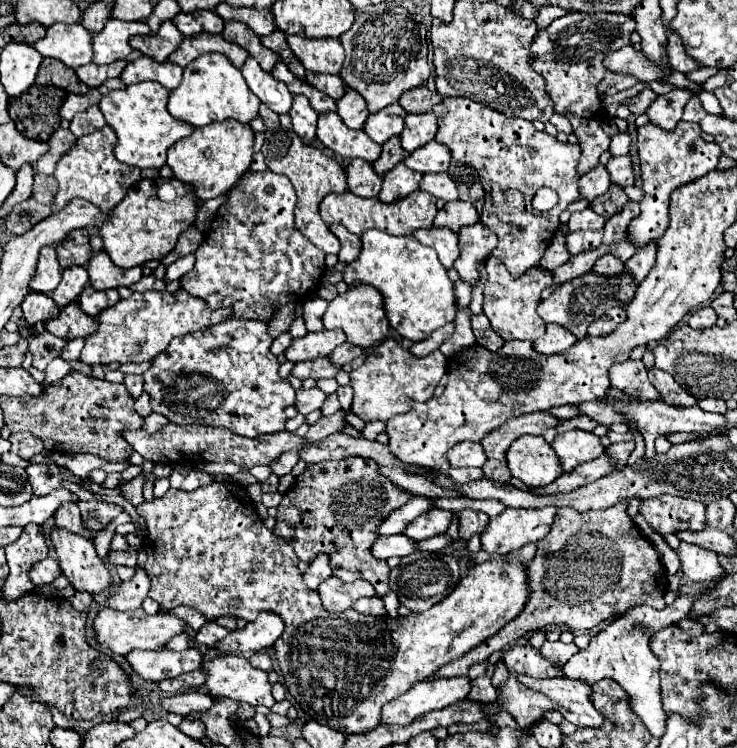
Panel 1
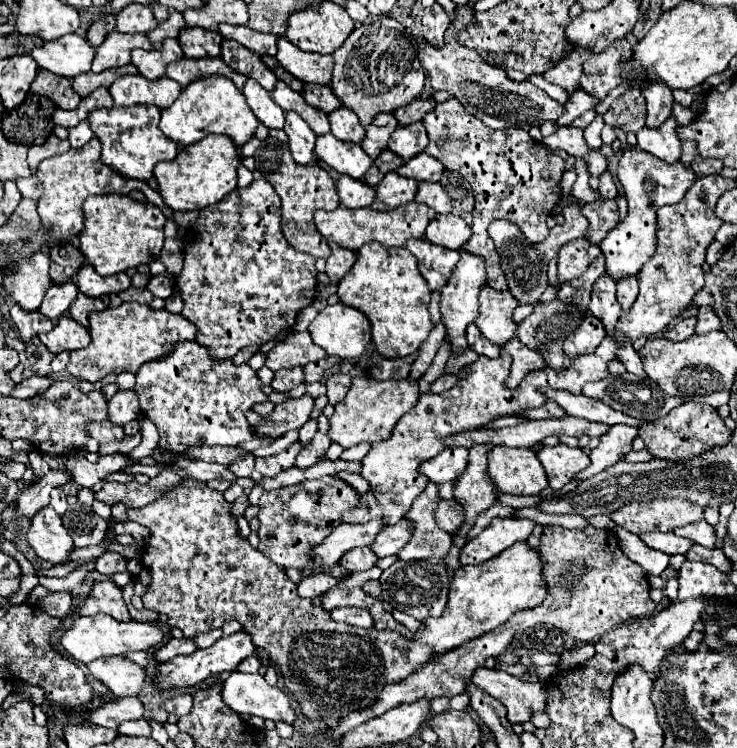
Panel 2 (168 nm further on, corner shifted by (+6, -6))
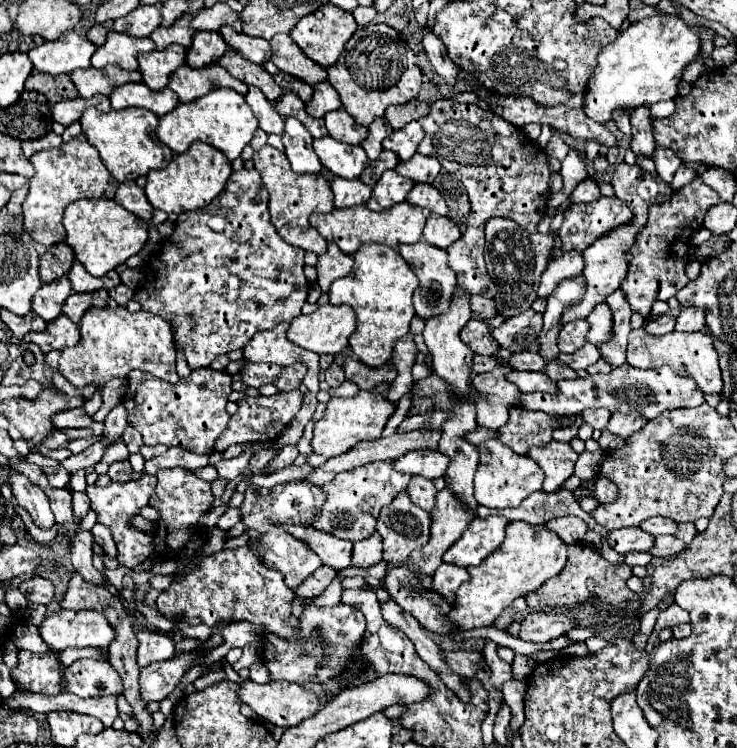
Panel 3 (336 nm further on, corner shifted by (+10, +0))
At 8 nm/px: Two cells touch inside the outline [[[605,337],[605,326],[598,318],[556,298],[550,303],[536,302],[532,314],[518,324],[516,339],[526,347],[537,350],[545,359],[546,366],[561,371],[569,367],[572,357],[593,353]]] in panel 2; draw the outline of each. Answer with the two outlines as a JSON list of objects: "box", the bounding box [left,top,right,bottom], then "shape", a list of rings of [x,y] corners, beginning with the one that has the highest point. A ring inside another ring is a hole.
[{"box":[516,298,587,371],"shape":[[[559,298],[550,303],[536,302],[532,314],[518,324],[516,339],[519,339],[526,347],[537,350],[545,359],[546,366],[561,371],[569,367],[572,358],[563,351],[563,342],[580,327],[587,315],[587,311],[582,312],[574,304],[562,302]]]},{"box":[563,314,606,357],"shape":[[[588,314],[580,327],[573,331],[563,342],[563,351],[569,357],[593,353],[599,347],[603,338],[606,337],[606,330],[603,323]]]}]

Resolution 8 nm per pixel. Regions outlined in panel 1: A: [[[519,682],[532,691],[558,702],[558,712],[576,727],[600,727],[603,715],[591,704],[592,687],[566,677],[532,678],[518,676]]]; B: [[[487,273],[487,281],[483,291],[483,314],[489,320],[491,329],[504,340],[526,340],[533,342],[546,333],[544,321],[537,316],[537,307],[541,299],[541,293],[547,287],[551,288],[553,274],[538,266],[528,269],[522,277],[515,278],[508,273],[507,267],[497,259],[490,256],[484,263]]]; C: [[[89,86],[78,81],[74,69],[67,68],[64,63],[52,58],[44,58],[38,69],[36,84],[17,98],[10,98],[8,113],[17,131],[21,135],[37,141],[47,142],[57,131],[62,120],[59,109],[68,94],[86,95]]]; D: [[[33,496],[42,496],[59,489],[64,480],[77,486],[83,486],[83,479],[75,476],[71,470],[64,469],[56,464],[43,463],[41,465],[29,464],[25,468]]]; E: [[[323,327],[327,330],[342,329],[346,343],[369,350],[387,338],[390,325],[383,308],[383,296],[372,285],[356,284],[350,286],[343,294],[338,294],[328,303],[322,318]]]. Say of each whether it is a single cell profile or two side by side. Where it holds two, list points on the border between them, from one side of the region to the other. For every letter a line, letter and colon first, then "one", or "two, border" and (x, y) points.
A: one
B: one
C: two, border (36, 84), (61, 88), (67, 94)
D: one
E: one

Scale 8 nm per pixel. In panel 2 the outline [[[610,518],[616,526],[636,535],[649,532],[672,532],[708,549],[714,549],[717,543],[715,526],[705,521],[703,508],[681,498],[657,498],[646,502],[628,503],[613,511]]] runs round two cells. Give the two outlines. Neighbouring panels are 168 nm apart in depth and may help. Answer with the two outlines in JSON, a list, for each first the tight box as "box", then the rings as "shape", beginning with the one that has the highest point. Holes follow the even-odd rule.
[{"box":[610,498,704,535],"shape":[[[657,498],[646,502],[634,502],[623,505],[611,513],[610,518],[616,526],[626,529],[633,534],[641,535],[649,532],[672,532],[676,527],[689,525],[704,518],[703,508],[689,500],[681,498]]]},{"box":[672,518,717,549],"shape":[[[705,518],[701,521],[689,523],[689,525],[676,527],[672,533],[680,537],[686,537],[686,539],[690,539],[690,542],[702,547],[708,547],[708,549],[714,549],[717,543],[715,526],[705,521]]]}]

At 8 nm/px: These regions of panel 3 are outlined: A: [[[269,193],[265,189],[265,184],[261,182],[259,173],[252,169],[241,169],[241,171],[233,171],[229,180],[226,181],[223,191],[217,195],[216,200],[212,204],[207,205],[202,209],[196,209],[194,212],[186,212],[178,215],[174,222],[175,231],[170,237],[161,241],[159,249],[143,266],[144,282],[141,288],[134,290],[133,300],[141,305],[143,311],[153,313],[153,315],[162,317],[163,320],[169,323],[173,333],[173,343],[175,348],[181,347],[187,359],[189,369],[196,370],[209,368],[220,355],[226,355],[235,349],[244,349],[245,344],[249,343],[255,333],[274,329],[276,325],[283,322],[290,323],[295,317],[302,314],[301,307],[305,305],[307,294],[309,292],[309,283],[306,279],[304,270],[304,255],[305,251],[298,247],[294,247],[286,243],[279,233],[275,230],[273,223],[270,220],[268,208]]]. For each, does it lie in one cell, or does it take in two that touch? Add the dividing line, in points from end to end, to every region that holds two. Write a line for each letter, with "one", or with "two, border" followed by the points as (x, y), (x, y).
A: one

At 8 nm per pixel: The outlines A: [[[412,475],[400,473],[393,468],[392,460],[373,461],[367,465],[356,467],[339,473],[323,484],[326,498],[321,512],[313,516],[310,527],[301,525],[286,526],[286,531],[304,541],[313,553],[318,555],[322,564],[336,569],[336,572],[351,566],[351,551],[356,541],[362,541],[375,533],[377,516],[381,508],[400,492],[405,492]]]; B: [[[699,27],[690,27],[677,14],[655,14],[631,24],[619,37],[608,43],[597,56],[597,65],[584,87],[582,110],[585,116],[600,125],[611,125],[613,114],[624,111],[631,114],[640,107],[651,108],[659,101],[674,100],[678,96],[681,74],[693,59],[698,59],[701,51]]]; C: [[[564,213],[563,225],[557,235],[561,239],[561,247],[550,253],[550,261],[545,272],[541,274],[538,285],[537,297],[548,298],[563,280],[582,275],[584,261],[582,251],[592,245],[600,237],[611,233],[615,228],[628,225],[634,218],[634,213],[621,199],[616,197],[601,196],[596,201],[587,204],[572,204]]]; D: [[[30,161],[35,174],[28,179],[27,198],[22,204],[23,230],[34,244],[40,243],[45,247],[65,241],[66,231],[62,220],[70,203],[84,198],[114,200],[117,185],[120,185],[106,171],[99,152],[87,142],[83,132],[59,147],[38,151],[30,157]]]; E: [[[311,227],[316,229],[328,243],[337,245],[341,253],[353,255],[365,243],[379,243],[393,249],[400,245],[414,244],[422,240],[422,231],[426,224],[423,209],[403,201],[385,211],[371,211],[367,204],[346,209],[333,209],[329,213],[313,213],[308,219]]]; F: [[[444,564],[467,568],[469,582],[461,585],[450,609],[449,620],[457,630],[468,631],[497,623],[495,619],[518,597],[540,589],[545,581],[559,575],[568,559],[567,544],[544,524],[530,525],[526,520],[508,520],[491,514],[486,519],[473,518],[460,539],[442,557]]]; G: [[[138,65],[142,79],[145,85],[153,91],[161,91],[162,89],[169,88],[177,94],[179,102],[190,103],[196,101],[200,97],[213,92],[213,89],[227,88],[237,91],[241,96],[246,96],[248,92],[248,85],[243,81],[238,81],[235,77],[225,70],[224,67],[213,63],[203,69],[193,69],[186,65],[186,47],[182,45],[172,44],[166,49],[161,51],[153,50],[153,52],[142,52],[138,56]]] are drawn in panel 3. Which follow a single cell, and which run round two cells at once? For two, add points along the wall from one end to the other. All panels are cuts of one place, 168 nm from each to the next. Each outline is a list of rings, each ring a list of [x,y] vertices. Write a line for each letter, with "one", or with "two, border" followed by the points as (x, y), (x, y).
A: two, border (311, 526), (332, 534), (353, 542)
B: one
C: two, border (581, 253), (577, 250), (568, 250), (550, 259)
D: one
E: one
F: two, border (509, 521), (504, 527), (504, 538), (502, 541), (479, 564), (467, 568)
G: two, border (185, 65), (182, 64), (178, 67), (168, 78), (168, 87)

